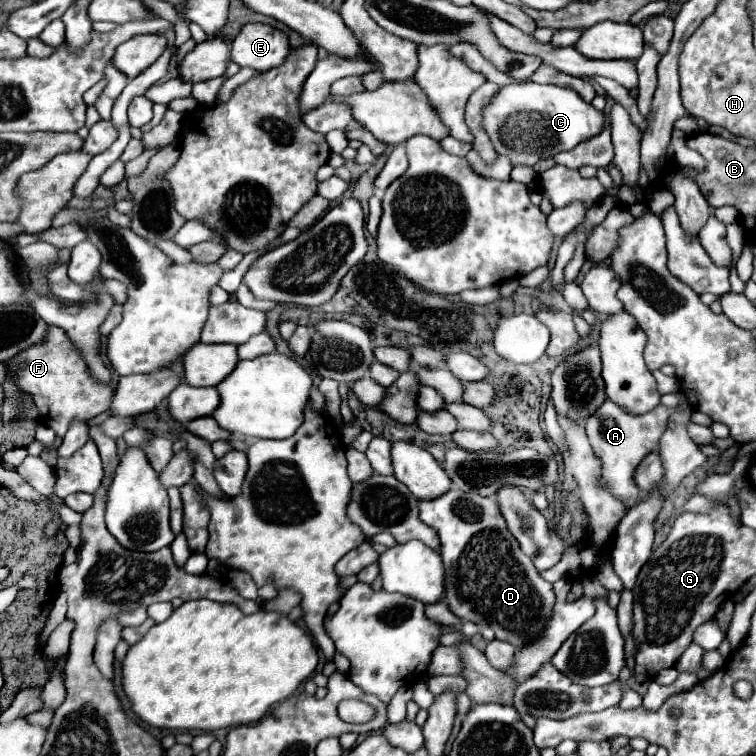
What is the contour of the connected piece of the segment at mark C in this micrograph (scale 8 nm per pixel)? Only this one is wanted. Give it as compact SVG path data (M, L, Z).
M510 83L502 85L490 103L482 109L482 127L488 133L494 151L498 155L510 157L512 167L516 165L528 165L534 167L540 159L554 157L556 153L574 149L580 141L586 141L602 131L604 125L604 113L596 111L590 103L584 103L580 95L574 89L558 87L558 85L538 85L538 83Z

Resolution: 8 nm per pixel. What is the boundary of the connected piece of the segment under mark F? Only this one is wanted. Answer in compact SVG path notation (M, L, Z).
M58 327L48 329L44 343L28 347L24 353L8 361L10 369L16 369L16 385L30 393L44 425L52 427L58 437L64 437L72 421L88 421L104 411L108 411L112 399L112 387L92 379L86 359L70 337Z

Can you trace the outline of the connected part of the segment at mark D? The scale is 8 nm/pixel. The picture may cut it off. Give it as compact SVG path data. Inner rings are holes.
M452 489L444 493L444 497L420 501L420 519L440 535L440 555L446 567L446 601L456 617L460 617L462 621L490 625L496 633L496 639L510 641L510 645L514 645L516 649L522 649L524 645L530 645L544 635L544 627L552 617L552 605L556 603L552 583L542 579L532 561L522 553L516 537L512 537L510 529L506 527L500 505L496 505L496 497L482 497L478 493Z

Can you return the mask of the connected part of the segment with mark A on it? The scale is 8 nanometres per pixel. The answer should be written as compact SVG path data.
M604 401L604 405L600 405L600 409L596 409L596 413L592 417L588 417L588 421L586 421L588 441L590 441L596 457L602 463L598 483L606 491L610 491L616 499L620 499L626 509L632 509L634 505L644 501L638 485L634 485L634 471L640 465L640 461L658 447L660 437L668 423L668 415L670 415L670 409L664 405L658 405L656 409L652 409L646 415L632 417L632 415L626 415L612 401Z

